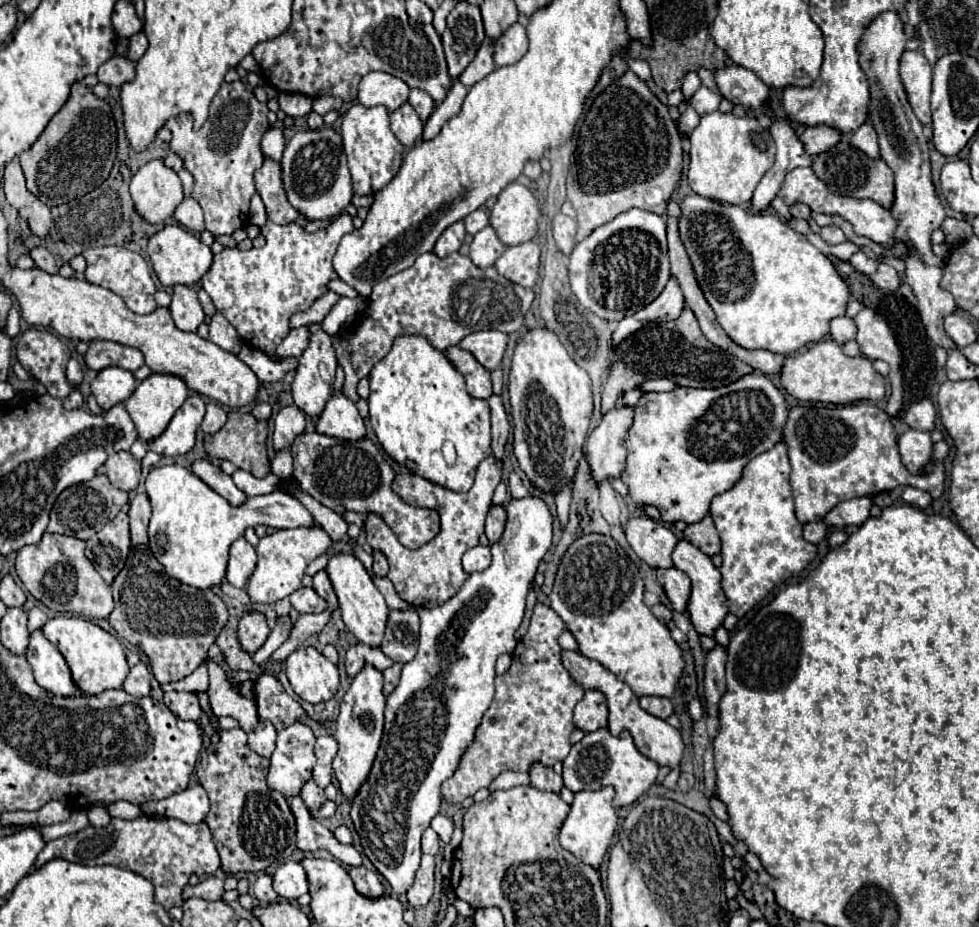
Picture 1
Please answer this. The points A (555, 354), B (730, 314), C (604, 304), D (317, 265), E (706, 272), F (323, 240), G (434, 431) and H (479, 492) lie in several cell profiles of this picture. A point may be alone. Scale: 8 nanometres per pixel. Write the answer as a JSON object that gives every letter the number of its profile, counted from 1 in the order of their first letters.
{"A":1,"B":2,"C":3,"D":4,"E":2,"F":4,"G":5,"H":6}

